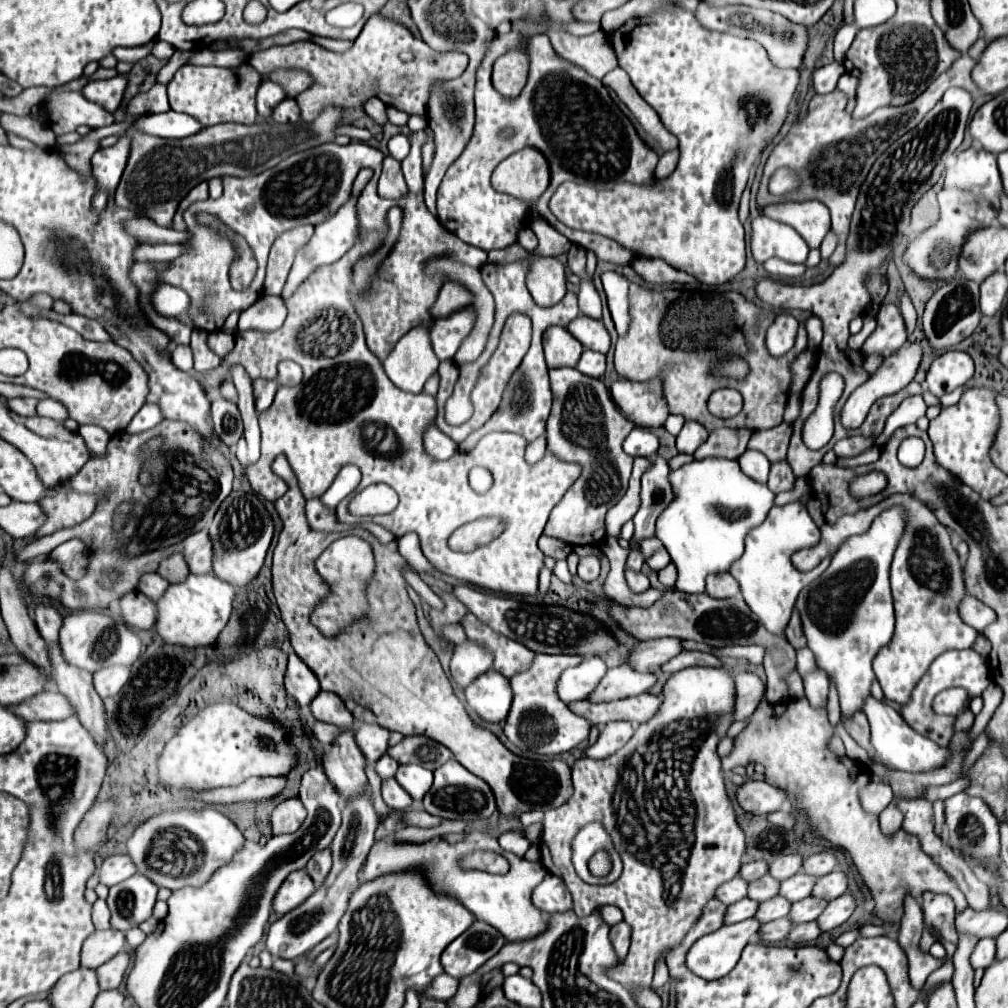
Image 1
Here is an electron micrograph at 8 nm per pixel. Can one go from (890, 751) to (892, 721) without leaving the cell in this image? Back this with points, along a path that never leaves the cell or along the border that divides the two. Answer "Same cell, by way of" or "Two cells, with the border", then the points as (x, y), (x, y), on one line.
Same cell, by way of (893, 736)

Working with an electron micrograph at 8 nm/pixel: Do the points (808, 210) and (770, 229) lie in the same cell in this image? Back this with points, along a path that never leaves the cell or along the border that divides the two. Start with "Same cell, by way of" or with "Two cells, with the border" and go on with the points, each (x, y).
Two cells, with the border (763, 213), (771, 217), (771, 219), (782, 221), (795, 228), (797, 233), (807, 242), (810, 249)

